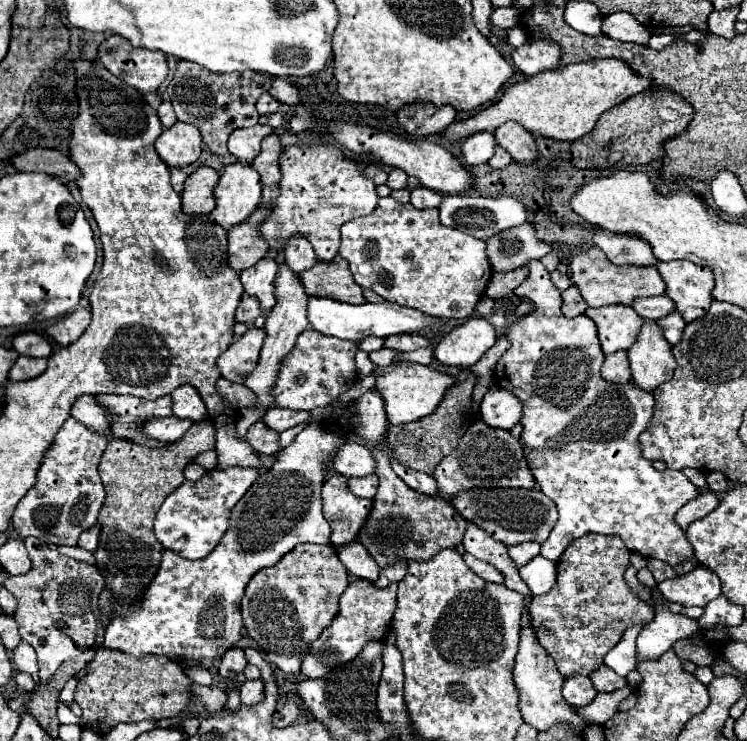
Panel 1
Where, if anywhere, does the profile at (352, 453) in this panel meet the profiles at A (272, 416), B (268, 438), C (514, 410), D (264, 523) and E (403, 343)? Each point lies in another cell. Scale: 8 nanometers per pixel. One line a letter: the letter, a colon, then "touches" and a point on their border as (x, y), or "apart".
A: apart
B: apart
C: apart
D: touches (334, 454)
E: apart

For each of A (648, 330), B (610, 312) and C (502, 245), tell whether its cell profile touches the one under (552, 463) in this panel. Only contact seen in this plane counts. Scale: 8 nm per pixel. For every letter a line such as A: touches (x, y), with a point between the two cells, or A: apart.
A: touches (640, 387)
B: touches (596, 331)
C: touches (530, 260)

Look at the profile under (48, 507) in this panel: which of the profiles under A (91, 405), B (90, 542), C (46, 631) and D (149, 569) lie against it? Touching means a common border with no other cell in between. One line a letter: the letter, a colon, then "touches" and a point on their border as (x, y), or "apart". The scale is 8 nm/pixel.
A: touches (89, 429)
B: touches (84, 530)
C: touches (37, 537)
D: touches (101, 481)

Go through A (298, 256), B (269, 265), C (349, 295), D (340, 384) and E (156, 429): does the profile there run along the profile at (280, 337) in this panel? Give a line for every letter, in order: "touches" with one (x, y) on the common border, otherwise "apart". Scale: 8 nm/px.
A: touches (289, 267)
B: touches (273, 285)
C: touches (303, 285)
D: touches (280, 362)
E: apart

